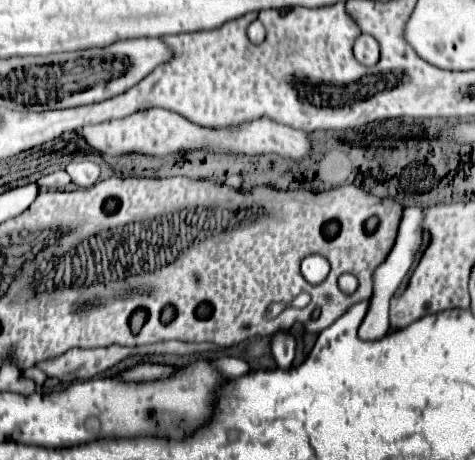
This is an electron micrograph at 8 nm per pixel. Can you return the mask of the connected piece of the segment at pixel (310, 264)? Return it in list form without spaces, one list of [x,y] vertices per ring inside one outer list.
[[[312,254],[302,261],[302,276],[313,285],[320,284],[330,272],[330,264],[324,256]]]

